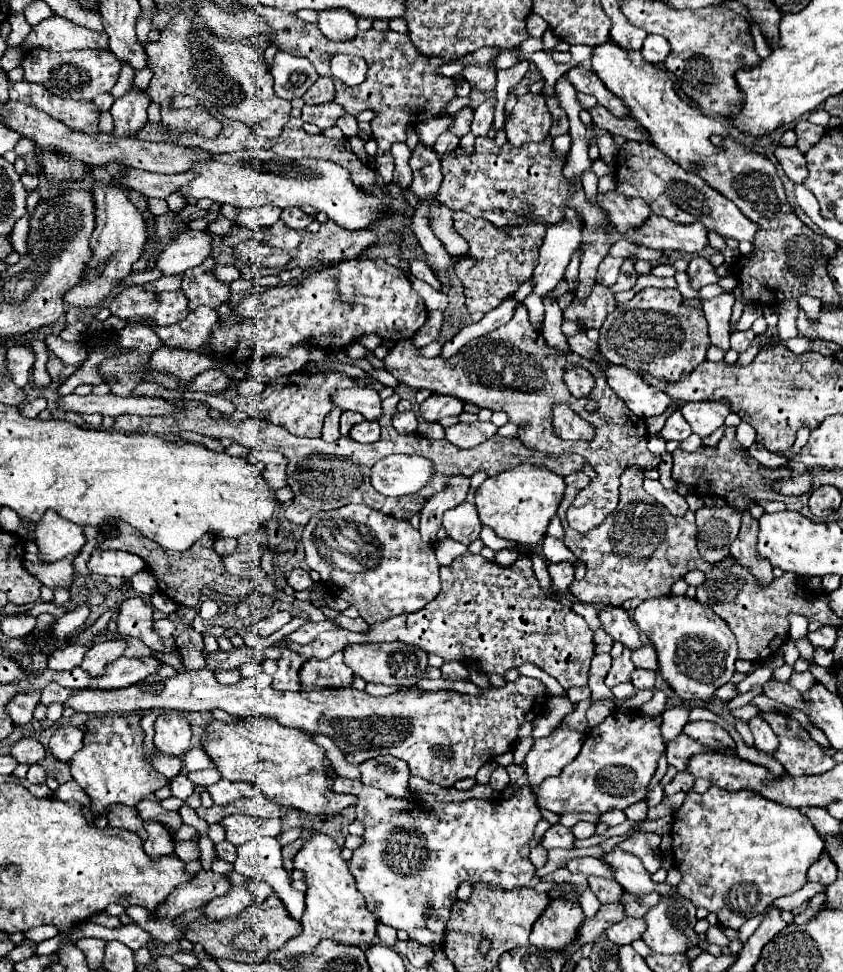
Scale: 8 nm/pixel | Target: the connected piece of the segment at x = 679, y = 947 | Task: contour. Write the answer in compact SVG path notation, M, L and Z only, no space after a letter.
M672 893L672 897L662 897L656 907L652 907L644 921L648 923L642 941L656 953L664 955L686 955L688 949L698 947L698 933L694 931L696 925L696 907Z

